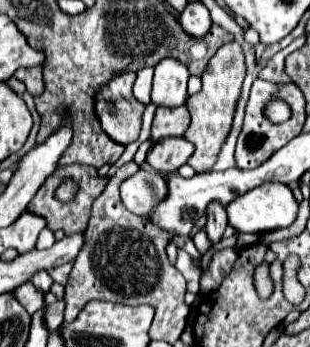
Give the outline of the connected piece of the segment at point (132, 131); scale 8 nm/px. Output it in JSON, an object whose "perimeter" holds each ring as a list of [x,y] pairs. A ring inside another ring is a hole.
{"perimeter":[[[125,72],[113,78],[95,96],[95,110],[101,120],[103,130],[119,144],[127,145],[139,136],[145,106],[135,102],[131,90],[135,82],[135,72]]]}

